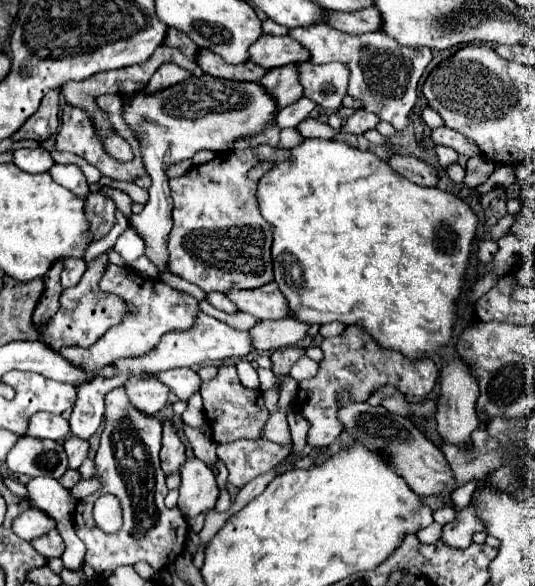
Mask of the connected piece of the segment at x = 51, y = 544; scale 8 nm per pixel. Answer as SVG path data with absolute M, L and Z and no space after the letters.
M51 530L49 534L31 540L31 546L33 546L41 556L45 556L47 560L49 560L49 558L59 558L59 556L63 554L63 550L65 550L65 544L63 544L63 540L61 540L61 536L59 536L57 530Z

